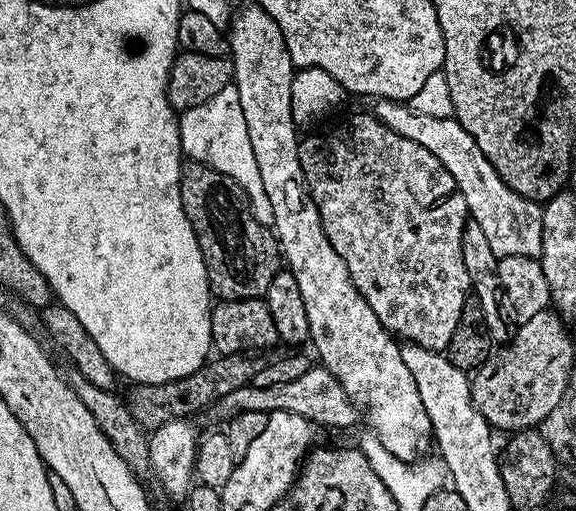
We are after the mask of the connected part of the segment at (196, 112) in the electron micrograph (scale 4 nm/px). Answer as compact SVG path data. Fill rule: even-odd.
M235 85L221 88L221 92L213 96L213 100L205 104L197 104L197 108L182 111L178 119L184 155L192 162L204 162L209 168L228 174L247 193L255 219L270 224L273 220L273 208L269 204L269 196L265 196L265 187L261 185L261 171L257 168L257 156L253 156L253 144L249 144L249 128L245 128L245 115L241 113L241 96L237 96Z

